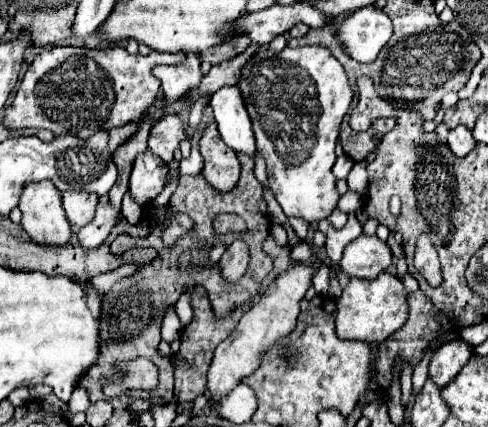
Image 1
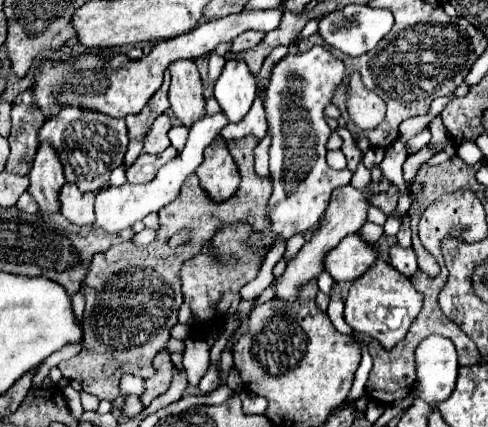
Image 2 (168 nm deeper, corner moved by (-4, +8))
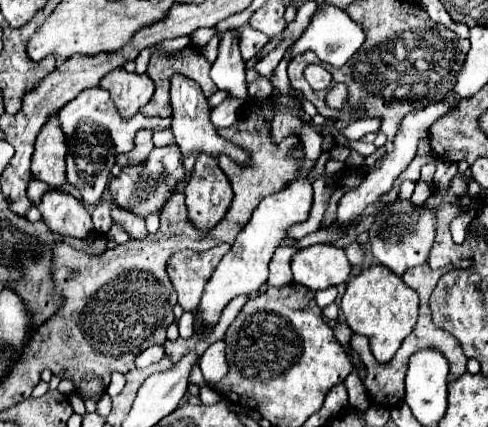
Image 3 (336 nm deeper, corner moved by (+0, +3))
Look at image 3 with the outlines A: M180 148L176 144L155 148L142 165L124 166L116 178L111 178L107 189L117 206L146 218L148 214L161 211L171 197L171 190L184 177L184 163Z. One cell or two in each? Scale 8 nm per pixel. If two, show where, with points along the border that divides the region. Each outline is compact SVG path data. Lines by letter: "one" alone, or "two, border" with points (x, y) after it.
A: one

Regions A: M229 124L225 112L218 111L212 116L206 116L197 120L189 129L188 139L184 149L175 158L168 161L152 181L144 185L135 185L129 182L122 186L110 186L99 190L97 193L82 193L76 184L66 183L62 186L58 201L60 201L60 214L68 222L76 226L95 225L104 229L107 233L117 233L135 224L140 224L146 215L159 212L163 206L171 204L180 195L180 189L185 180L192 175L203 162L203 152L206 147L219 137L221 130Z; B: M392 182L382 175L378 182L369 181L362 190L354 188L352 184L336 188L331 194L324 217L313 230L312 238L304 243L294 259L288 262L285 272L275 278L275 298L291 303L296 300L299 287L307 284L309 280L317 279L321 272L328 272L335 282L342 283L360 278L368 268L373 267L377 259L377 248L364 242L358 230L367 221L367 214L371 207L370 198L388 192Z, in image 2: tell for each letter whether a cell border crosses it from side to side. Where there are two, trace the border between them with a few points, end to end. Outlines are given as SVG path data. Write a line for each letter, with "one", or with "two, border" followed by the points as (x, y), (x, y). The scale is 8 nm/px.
A: two, border (95, 193), (94, 209), (95, 224)
B: two, border (357, 233), (354, 232), (346, 235), (323, 258), (324, 270)

